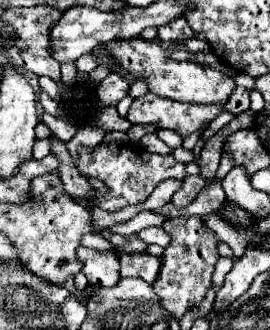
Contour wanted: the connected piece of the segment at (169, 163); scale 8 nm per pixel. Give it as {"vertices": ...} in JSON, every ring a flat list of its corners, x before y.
{"vertices":[[135,145,79,147,77,169,81,171,81,175,101,179,109,187,107,195,97,195,97,199,101,199,101,209,105,211,117,211,121,207,145,201,155,189,155,185,163,179,169,179,169,177,185,179,185,165,177,163,173,155,153,155]]}

